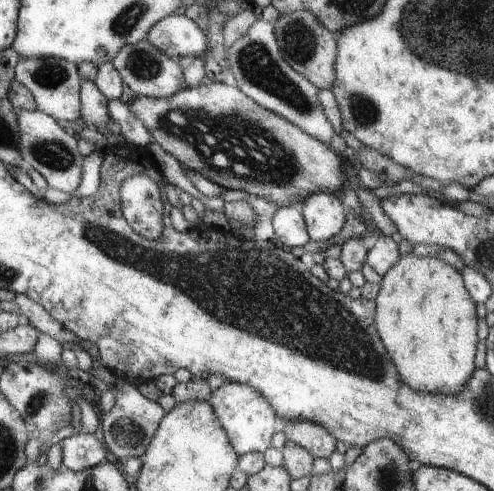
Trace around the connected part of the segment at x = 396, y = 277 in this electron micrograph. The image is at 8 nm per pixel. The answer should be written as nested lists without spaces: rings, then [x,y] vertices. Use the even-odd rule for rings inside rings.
[[[412,252],[402,255],[400,260],[390,270],[387,270],[386,274],[382,275],[379,285],[380,290],[378,296],[375,298],[375,327],[377,328],[381,341],[386,347],[387,353],[397,366],[402,382],[408,386],[412,386],[414,390],[424,391],[425,393],[449,395],[463,389],[466,381],[473,375],[474,369],[476,369],[474,355],[476,354],[476,344],[478,344],[478,316],[476,315],[477,304],[471,299],[470,293],[465,287],[462,273],[451,264],[448,264],[444,259],[438,258],[437,256],[422,256]]]

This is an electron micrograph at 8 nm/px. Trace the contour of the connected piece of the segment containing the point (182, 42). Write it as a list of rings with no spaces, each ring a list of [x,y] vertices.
[[[177,13],[159,20],[146,35],[146,40],[173,59],[183,56],[203,57],[208,46],[202,22]]]

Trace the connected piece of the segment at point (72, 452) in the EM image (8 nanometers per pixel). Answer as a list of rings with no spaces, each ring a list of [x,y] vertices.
[[[85,429],[61,440],[60,448],[62,466],[75,473],[99,465],[107,451],[99,435],[91,435]]]

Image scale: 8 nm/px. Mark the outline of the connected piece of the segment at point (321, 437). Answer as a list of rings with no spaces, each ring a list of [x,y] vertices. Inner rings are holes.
[[[283,420],[281,429],[288,440],[307,448],[315,458],[328,458],[335,448],[336,438],[318,423],[302,420]]]

